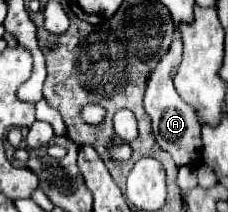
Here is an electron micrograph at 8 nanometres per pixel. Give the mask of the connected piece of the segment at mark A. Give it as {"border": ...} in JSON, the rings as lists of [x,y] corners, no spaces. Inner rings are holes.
{"border":[[[177,34],[173,38],[173,46],[169,48],[165,58],[161,58],[157,68],[149,76],[147,92],[145,92],[145,110],[153,120],[153,134],[157,138],[157,144],[161,146],[161,150],[171,154],[171,158],[175,160],[175,164],[179,168],[181,166],[199,166],[203,162],[203,158],[201,158],[201,124],[199,124],[197,110],[193,106],[189,106],[187,102],[183,102],[173,86],[173,76],[177,72],[177,66],[181,64],[181,58],[183,58],[183,44],[181,44],[181,36]]]}

